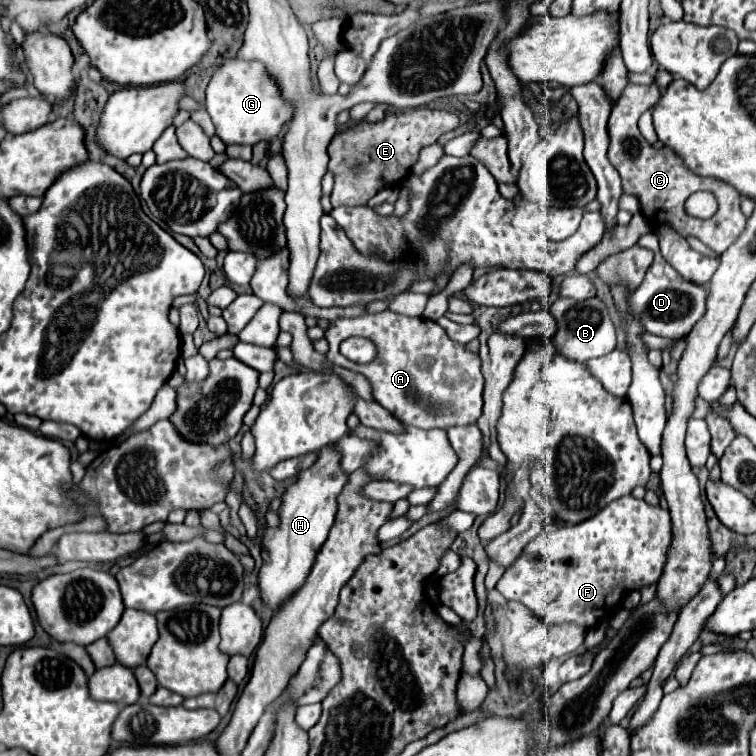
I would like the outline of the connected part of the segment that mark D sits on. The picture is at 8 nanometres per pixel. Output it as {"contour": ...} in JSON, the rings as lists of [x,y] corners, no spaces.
{"contour":[[[654,232],[642,234],[636,242],[642,248],[648,248],[654,252],[654,262],[646,272],[644,282],[636,292],[632,294],[632,310],[636,316],[640,316],[640,322],[646,324],[650,334],[668,336],[668,338],[684,338],[694,328],[694,324],[706,314],[706,298],[708,290],[700,284],[694,284],[686,278],[682,278],[660,254],[658,248],[658,236]]]}

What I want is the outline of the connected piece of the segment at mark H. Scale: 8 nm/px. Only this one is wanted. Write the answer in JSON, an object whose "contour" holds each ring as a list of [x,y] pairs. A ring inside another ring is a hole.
{"contour":[[[328,444],[318,450],[316,462],[298,474],[298,480],[286,488],[282,496],[282,506],[278,510],[280,524],[276,528],[266,528],[262,536],[262,568],[258,572],[258,588],[260,598],[274,612],[290,600],[292,592],[304,586],[306,576],[314,564],[314,558],[324,544],[336,512],[338,512],[338,494],[348,482],[348,474],[340,466],[340,452],[334,448],[336,444]]]}

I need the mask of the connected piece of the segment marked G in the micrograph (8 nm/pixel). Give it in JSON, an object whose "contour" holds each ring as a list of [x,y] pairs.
{"contour":[[[228,58],[220,64],[206,88],[206,110],[216,126],[216,136],[224,144],[256,144],[280,134],[282,126],[292,118],[292,102],[288,102],[264,64],[258,60]]]}

